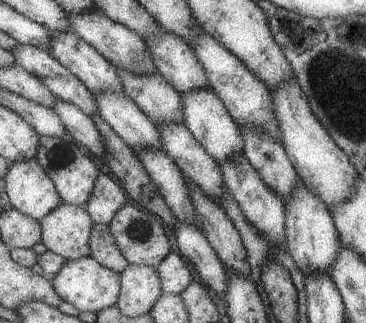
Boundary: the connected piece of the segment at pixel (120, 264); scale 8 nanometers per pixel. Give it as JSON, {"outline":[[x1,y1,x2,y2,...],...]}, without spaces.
{"outline":[[106,224,95,225,95,228,92,229,90,256,118,273,122,273,129,264,128,258,124,257,120,246,116,243,111,226]]}

